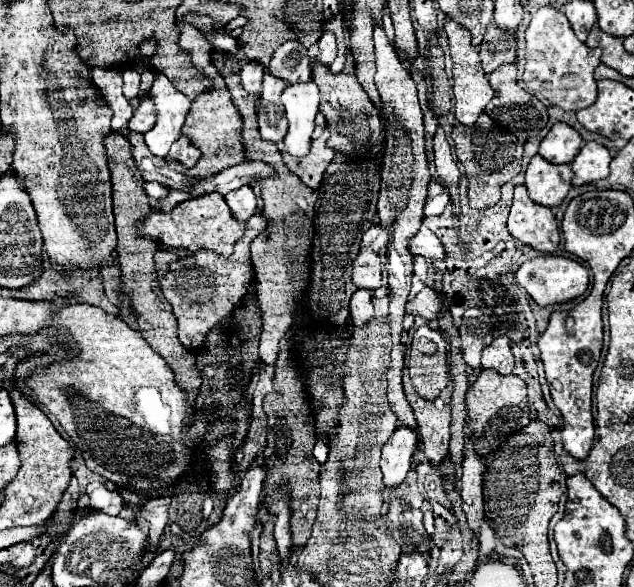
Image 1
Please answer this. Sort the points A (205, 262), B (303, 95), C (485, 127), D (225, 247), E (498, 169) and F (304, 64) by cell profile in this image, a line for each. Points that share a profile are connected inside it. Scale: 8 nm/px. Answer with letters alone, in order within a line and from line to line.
A
B
C E
D
F

